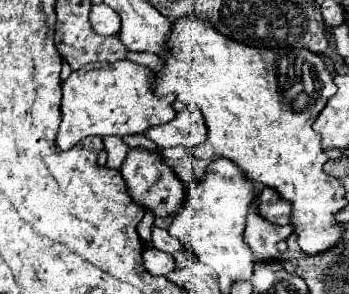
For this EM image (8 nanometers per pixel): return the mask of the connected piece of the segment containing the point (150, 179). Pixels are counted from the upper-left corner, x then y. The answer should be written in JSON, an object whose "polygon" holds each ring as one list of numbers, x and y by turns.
{"polygon":[[140,148,130,150,120,168,120,174,128,184,130,198,134,202,138,202,138,206,142,206,144,210,152,212,154,216,166,218,166,216,176,214,182,208,180,204,184,202,184,194,186,194,184,186,178,180,178,176,168,166,164,166,162,156,158,152,148,152,148,150,140,150]]}

